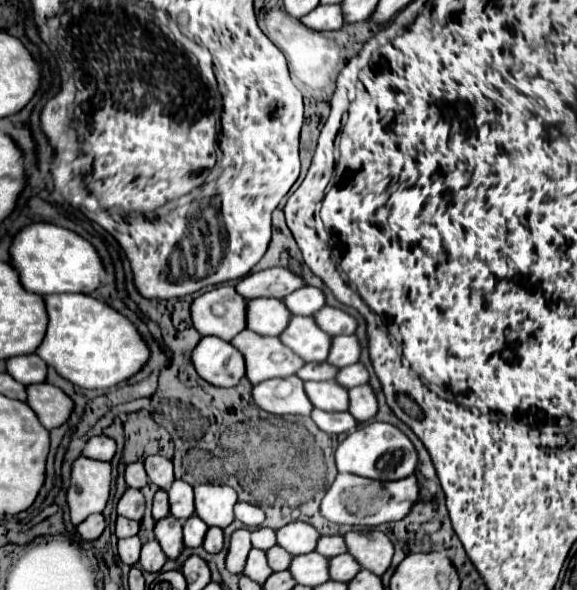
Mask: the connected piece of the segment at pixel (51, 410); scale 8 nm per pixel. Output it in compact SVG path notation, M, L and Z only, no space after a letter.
M48 383L26 385L26 403L30 403L30 409L34 409L38 421L46 429L62 425L72 411L72 401L68 395Z

